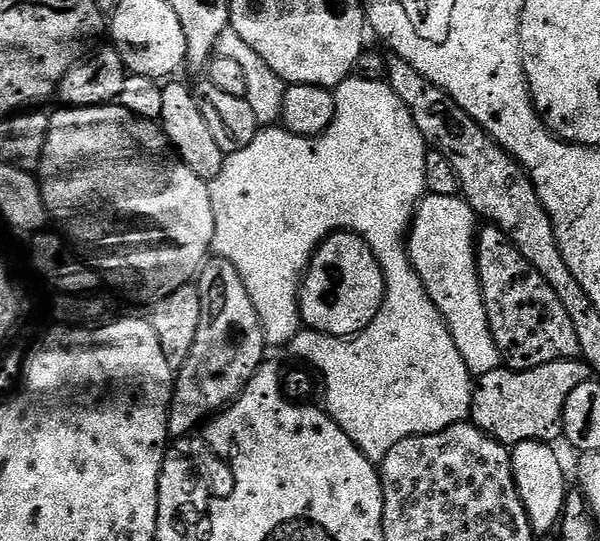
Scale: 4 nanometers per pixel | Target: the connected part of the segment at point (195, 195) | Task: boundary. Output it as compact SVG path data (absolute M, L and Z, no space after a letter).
M117 104L58 108L58 111L53 111L50 114L48 144L44 144L44 156L40 167L40 185L47 211L53 217L55 214L62 222L70 222L75 236L80 241L86 242L87 248L92 253L98 254L101 250L111 250L111 254L106 254L102 258L103 268L111 270L114 274L119 274L123 284L130 286L131 292L139 294L147 304L159 302L164 296L176 292L176 288L191 285L197 279L198 271L202 269L206 259L212 254L210 245L214 239L214 213L212 212L212 196L209 185L200 176L196 176L196 172L192 172L192 168L183 164L181 158L171 156L171 154L172 147L166 141L166 135L162 133L161 125L155 124L148 118L138 118Z

